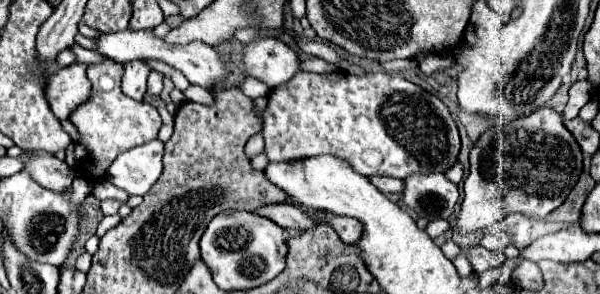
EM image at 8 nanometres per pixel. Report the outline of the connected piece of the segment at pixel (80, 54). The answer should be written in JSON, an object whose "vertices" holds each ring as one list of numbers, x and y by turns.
{"vertices":[[76,43,73,44,69,49,75,54,76,62,78,63,97,64,101,62,101,60,106,59,97,52,84,49]]}

